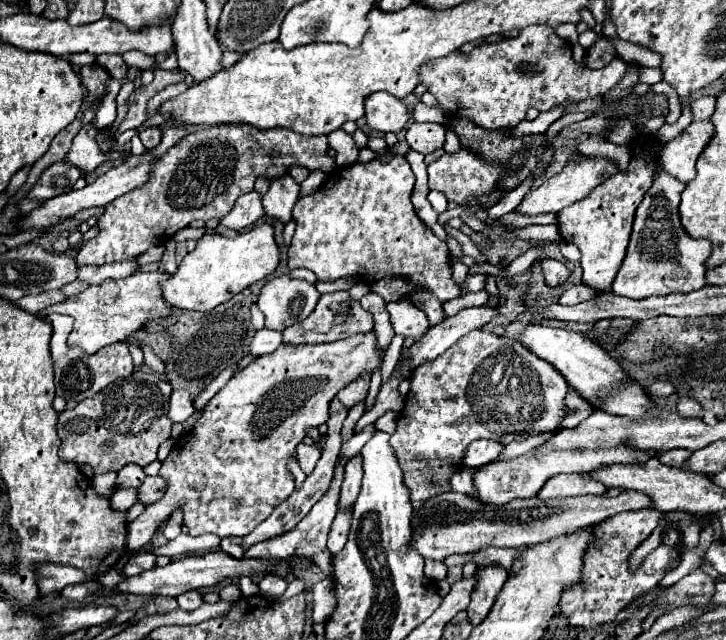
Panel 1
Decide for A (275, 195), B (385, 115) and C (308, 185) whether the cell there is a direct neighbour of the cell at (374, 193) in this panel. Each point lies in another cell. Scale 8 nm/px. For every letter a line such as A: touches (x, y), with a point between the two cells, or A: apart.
A: touches (292, 208)
B: apart
C: touches (317, 189)

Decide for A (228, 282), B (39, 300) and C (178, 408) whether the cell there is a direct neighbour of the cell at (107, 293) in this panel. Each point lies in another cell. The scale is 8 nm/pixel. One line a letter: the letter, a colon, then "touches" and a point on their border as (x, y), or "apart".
A: touches (162, 294)
B: touches (51, 305)
C: apart

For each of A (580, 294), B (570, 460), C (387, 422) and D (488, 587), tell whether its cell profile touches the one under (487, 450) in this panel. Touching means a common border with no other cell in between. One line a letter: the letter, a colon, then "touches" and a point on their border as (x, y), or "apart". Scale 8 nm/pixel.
A: apart
B: touches (485, 464)
C: apart
D: apart

